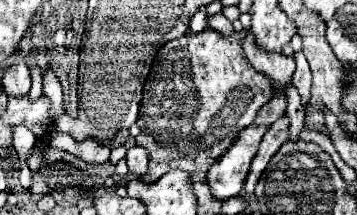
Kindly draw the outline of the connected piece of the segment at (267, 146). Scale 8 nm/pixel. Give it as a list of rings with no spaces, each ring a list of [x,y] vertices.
[[[283,116],[279,118],[263,136],[261,144],[259,144],[259,152],[255,154],[253,162],[251,162],[251,170],[249,170],[249,176],[247,176],[247,182],[245,182],[245,190],[255,190],[255,184],[259,180],[259,176],[263,174],[265,166],[269,164],[271,156],[281,148],[281,144],[287,140],[287,124],[289,124],[289,118]]]

